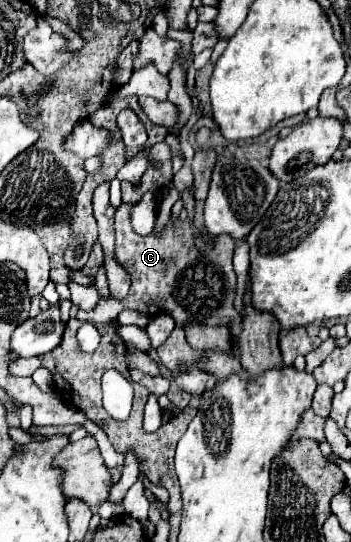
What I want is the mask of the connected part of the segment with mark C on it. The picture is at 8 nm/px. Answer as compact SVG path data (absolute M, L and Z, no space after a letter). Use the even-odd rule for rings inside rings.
M195 201L193 221L177 219L177 223L173 223L169 219L163 233L139 235L133 231L133 225L131 225L131 211L135 205L137 203L121 203L115 213L115 239L117 239L115 259L131 273L129 295L120 301L114 298L100 298L94 310L88 312L79 309L77 319L83 323L105 324L116 319L122 310L133 309L147 317L153 317L159 313L169 313L175 319L175 325L179 329L185 329L185 325L189 325L189 323L199 323L199 325L211 325L211 327L231 325L237 331L241 325L241 313L235 309L235 303L233 303L235 295L237 295L237 275L235 275L235 269L231 263L231 257L235 251L235 239L231 235L209 235L205 231L203 219L201 219L201 201ZM195 239L203 239L207 249L199 251L195 245Z

